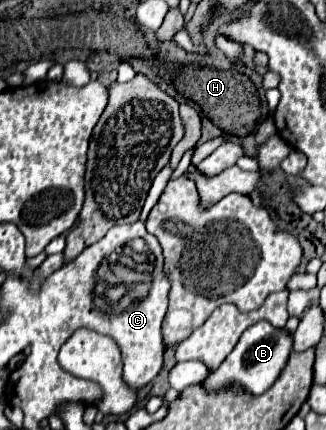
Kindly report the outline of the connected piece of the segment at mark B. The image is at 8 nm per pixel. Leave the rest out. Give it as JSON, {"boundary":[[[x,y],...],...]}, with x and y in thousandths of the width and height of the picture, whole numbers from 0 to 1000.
{"boundary":[[[798,744],[742,777],[718,819],[675,847],[675,856],[644,865],[644,874],[626,884],[626,902],[632,912],[656,916],[687,912],[699,902],[736,902],[773,921],[791,921],[847,888],[847,874],[859,874],[865,856],[883,842],[890,814],[896,814],[896,781],[877,767],[834,763],[816,744]]]}

